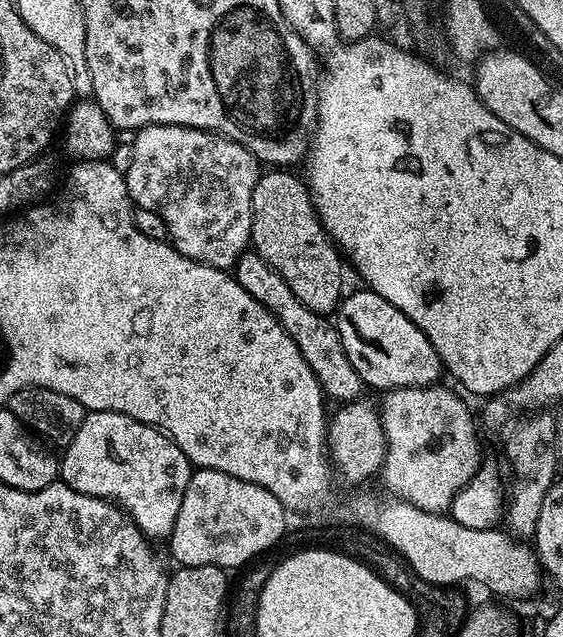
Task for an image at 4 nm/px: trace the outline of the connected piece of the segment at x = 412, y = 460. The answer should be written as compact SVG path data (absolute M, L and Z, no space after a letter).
M433 384L431 386L408 386L402 387L399 390L388 390L381 395L380 413L382 415L382 427L384 428L384 436L386 437L386 455L384 456L384 464L380 471L380 479L387 486L389 493L393 497L399 498L401 502L412 504L416 508L420 508L424 512L432 512L433 514L441 514L449 511L450 504L454 499L456 492L460 488L469 486L470 481L480 469L479 462L476 462L476 440L472 437L472 428L476 426L476 418L470 415L470 410L453 394L450 390L445 390L442 384Z

